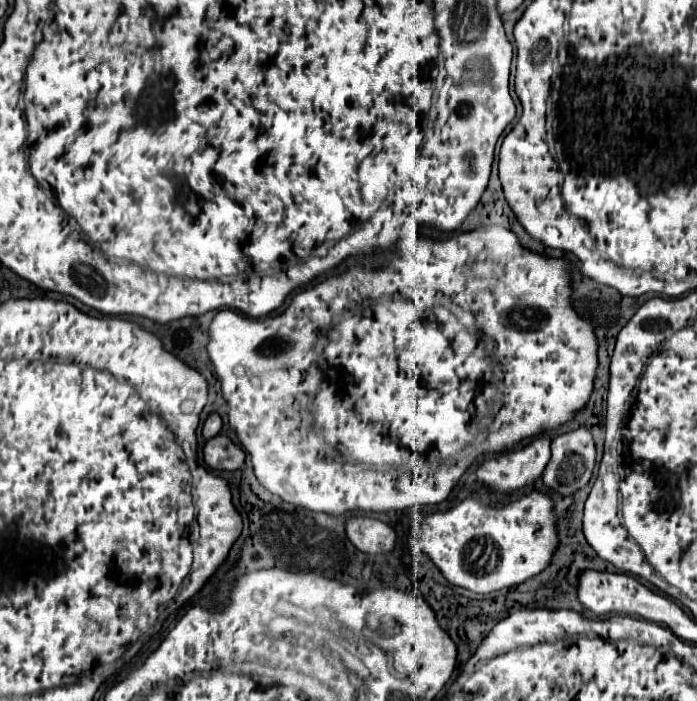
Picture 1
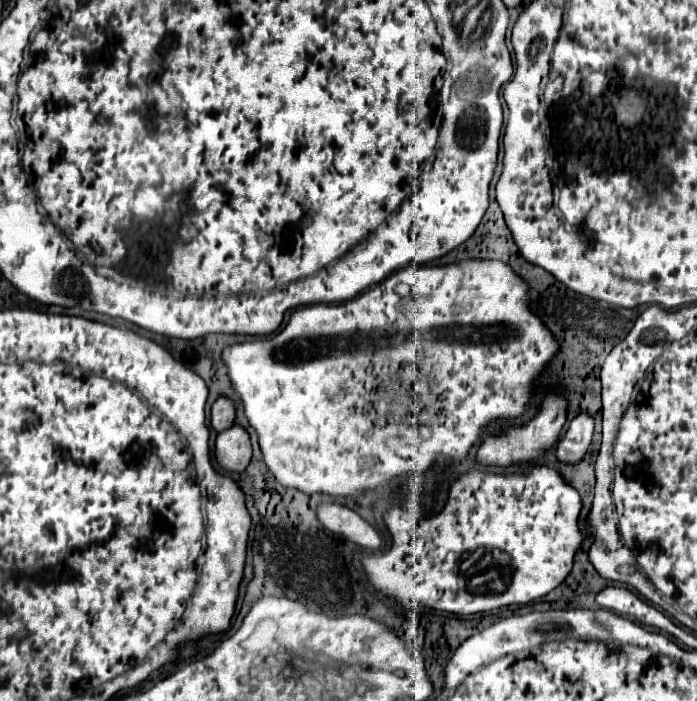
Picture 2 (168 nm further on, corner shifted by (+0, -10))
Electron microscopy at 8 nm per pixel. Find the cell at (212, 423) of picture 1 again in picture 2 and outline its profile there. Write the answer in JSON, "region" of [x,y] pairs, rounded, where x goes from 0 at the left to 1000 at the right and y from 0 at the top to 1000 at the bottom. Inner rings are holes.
{"region":[[[314,565],[303,579],[303,608],[311,616],[331,611],[337,602],[337,579],[334,571],[326,565]]]}

